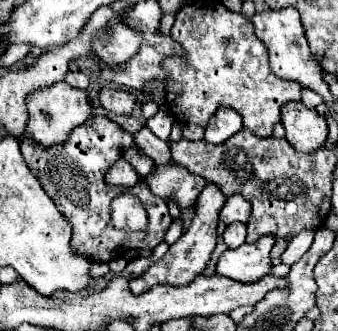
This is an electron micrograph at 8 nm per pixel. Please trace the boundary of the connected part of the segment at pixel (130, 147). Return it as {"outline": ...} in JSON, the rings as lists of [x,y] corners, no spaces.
{"outline":[[[90,117],[86,123],[76,127],[70,137],[52,147],[42,147],[34,139],[20,137],[20,151],[34,173],[34,177],[40,181],[42,189],[48,193],[48,197],[54,201],[58,211],[66,217],[66,221],[72,227],[72,239],[70,247],[72,253],[88,257],[90,261],[112,261],[118,255],[124,255],[126,249],[154,249],[162,243],[166,229],[172,223],[172,217],[168,213],[168,205],[162,197],[152,195],[146,183],[140,183],[132,187],[132,195],[136,195],[142,205],[154,205],[154,225],[146,227],[144,231],[120,231],[112,225],[112,211],[110,201],[122,193],[126,193],[124,187],[110,187],[104,181],[106,171],[118,161],[126,159],[138,173],[142,173],[142,179],[154,171],[154,163],[150,157],[142,155],[132,139],[130,133],[126,133],[120,125],[110,121],[108,117]]]}

